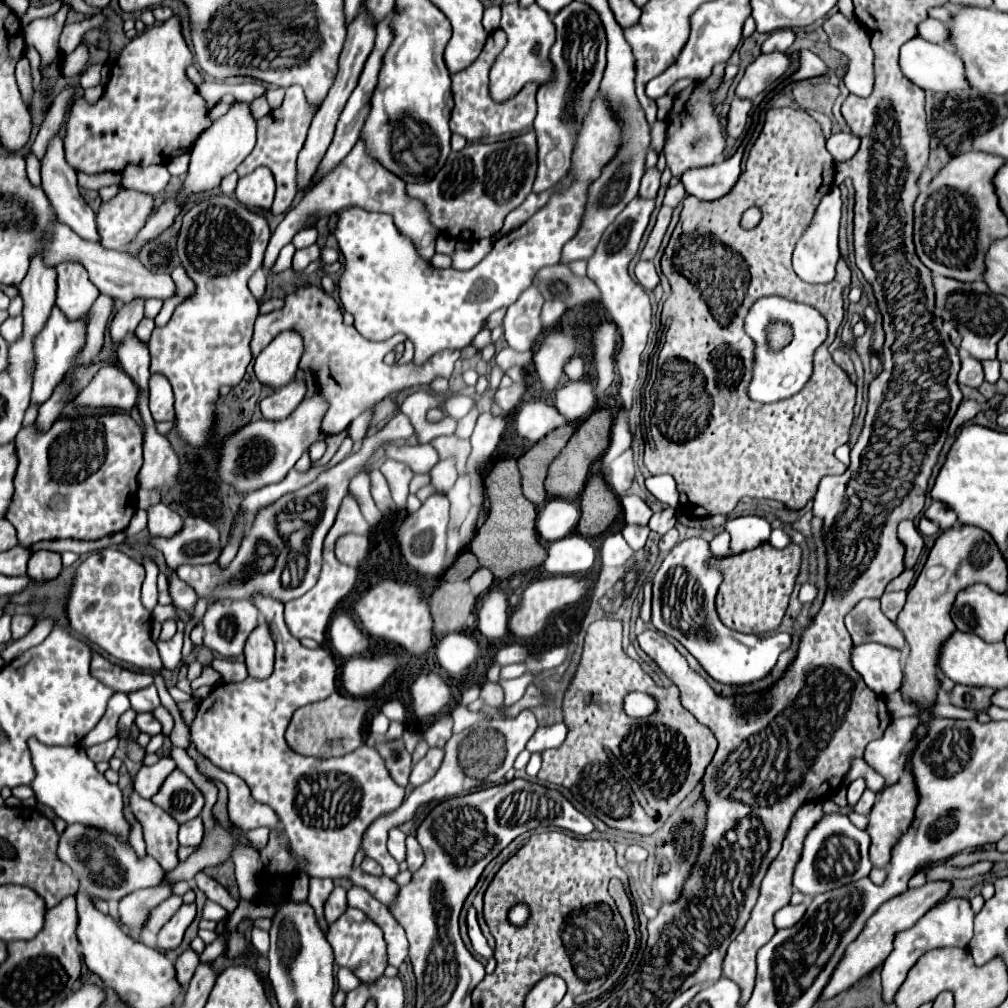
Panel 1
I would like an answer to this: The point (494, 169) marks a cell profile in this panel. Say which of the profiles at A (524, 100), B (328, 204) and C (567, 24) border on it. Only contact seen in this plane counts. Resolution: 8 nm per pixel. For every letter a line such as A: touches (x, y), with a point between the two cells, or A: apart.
A: touches (519, 132)
B: touches (424, 208)
C: touches (537, 158)

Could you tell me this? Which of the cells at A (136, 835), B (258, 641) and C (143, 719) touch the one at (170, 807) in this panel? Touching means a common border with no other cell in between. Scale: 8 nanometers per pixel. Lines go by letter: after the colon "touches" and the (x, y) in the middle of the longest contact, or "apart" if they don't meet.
A: apart
B: apart
C: apart

